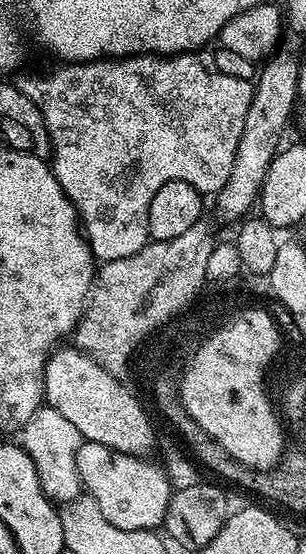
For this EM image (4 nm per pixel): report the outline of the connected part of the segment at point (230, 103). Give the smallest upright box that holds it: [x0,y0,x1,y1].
[17,51,255,262]

